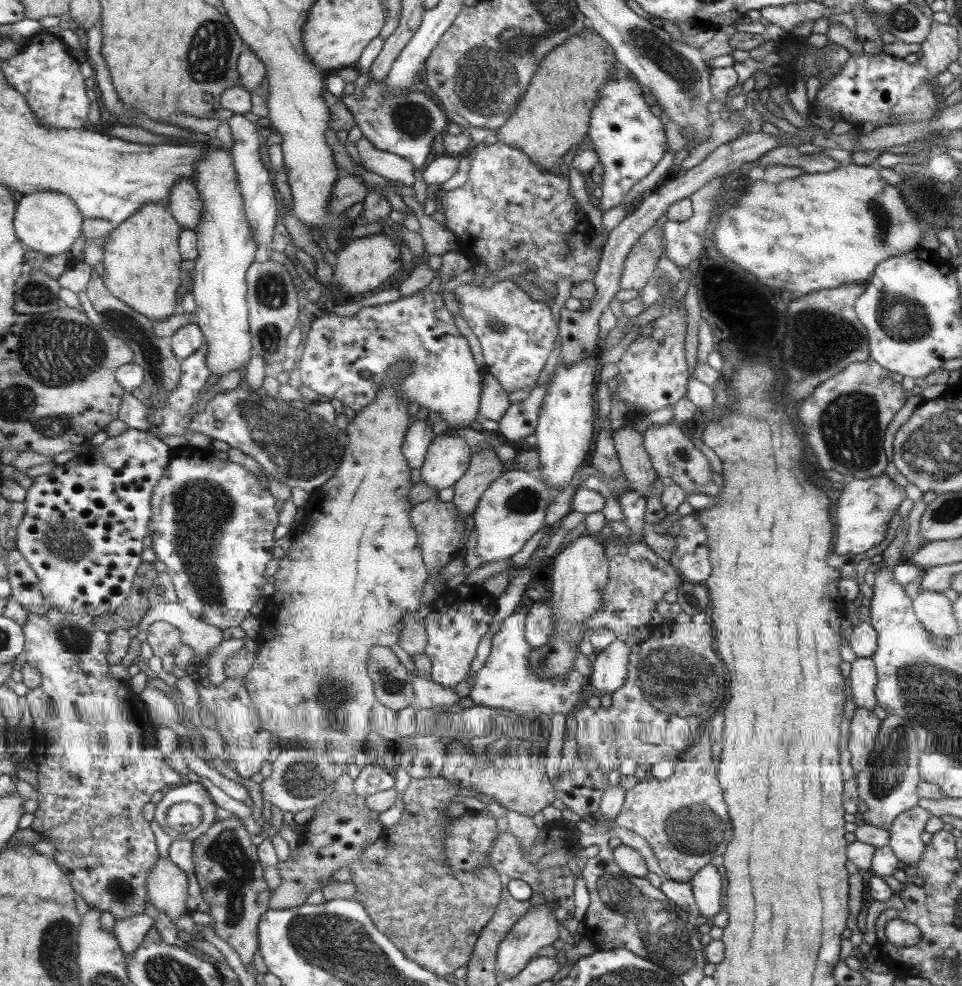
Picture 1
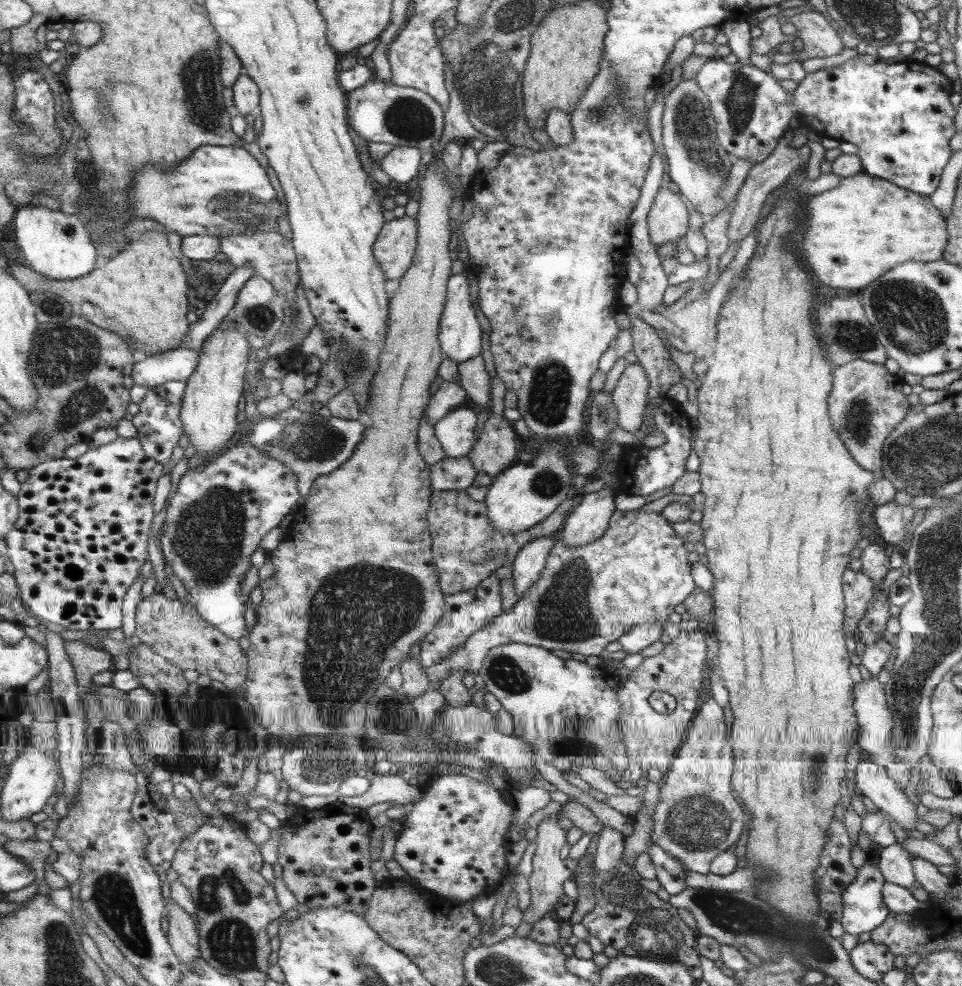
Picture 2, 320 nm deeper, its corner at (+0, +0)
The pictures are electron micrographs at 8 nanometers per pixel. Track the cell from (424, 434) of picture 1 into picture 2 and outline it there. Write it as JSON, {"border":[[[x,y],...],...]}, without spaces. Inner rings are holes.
{"border":[[[443,381],[431,396],[431,401],[427,403],[424,419],[433,425],[436,420],[443,418],[445,413],[451,412],[465,399],[466,394],[458,382]]]}

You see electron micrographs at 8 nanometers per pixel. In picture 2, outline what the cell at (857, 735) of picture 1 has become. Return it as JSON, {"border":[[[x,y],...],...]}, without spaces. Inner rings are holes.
{"border":[[[862,752],[855,768],[855,790],[867,797],[881,812],[893,818],[898,828],[913,830],[918,821],[916,806],[903,794],[895,781],[889,778],[884,768],[869,761],[869,756]]]}

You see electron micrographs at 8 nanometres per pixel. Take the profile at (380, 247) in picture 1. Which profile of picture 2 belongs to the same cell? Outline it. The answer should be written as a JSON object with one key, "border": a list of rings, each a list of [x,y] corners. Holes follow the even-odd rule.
{"border":[[[403,215],[387,221],[374,241],[374,258],[386,280],[400,279],[414,262],[415,219]]]}

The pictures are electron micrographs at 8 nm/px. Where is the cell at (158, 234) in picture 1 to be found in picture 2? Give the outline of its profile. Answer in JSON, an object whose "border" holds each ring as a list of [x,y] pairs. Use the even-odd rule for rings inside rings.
{"border":[[[148,230],[145,234],[134,237],[119,255],[91,274],[73,281],[57,281],[19,263],[11,266],[10,270],[11,275],[30,293],[44,291],[59,295],[71,304],[74,315],[84,317],[91,323],[98,323],[99,327],[122,336],[130,343],[136,359],[175,350],[182,346],[189,335],[191,322],[187,320],[187,314],[190,312],[190,284],[181,260],[171,250],[170,239],[162,230]]]}

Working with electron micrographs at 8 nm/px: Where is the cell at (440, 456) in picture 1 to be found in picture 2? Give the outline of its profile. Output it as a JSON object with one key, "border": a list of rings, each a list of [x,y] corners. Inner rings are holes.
{"border":[[[459,407],[434,422],[434,435],[447,457],[465,457],[473,448],[475,416],[471,408]]]}

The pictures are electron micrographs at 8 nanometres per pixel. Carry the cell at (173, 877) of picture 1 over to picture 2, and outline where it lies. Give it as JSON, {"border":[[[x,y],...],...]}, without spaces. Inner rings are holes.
{"border":[[[172,897],[167,899],[166,908],[169,918],[167,933],[171,946],[184,965],[192,964],[201,957],[198,930],[195,929],[193,919]]]}

